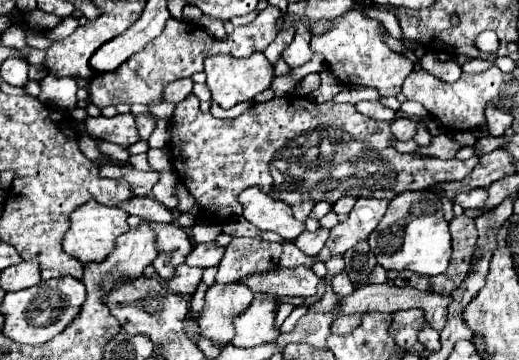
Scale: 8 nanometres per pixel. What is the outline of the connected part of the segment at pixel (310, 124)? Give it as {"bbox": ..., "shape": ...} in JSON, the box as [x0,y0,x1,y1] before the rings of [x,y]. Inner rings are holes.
{"bbox":[170,95,478,217],"shape":[[[188,95],[174,109],[174,117],[170,123],[172,139],[172,167],[176,169],[182,183],[188,187],[196,205],[204,209],[204,213],[220,213],[226,209],[228,217],[240,217],[242,205],[238,203],[238,195],[246,187],[258,185],[270,197],[280,199],[288,205],[298,201],[332,201],[336,203],[346,193],[354,193],[354,197],[384,197],[392,199],[402,191],[426,189],[438,183],[462,181],[472,173],[478,157],[470,157],[466,161],[460,159],[422,159],[412,153],[398,153],[390,141],[394,139],[390,133],[390,121],[374,121],[356,111],[350,103],[312,103],[304,97],[274,97],[268,103],[260,103],[244,111],[236,119],[216,119],[210,113],[200,111],[200,101],[194,95]]]}

